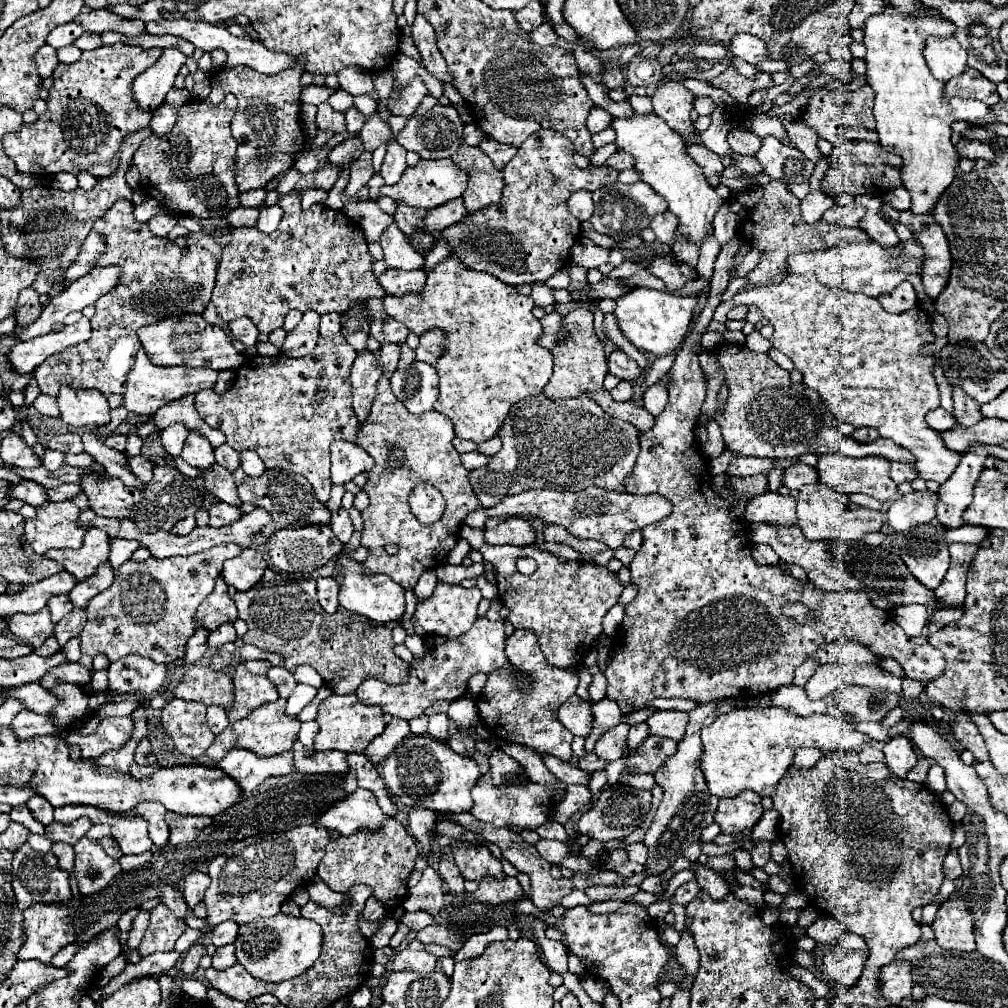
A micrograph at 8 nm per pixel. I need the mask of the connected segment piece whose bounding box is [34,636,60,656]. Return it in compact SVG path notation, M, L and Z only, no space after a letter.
M50 636L48 640L44 640L44 644L40 648L34 648L34 652L40 654L40 656L52 656L58 650L60 650L60 646L58 646L58 642L56 642L54 636Z

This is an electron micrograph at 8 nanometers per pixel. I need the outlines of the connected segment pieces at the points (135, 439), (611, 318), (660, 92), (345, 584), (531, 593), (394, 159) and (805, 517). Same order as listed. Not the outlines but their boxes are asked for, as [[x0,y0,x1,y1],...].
[[125,427,142,460],[604,314,648,368],[652,80,694,142],[336,532,404,622],[480,544,624,668],[382,144,406,184],[798,484,882,540]]

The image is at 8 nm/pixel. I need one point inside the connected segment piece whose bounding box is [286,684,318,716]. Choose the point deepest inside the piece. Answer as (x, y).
(303, 695)

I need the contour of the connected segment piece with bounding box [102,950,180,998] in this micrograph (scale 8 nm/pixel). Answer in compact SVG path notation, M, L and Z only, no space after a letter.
M174 950L172 952L154 952L154 954L146 956L146 958L142 958L138 964L126 964L126 968L102 988L102 998L112 996L124 984L128 984L128 982L132 982L136 978L160 976L160 974L172 970L178 958L180 958L180 954L174 952Z

